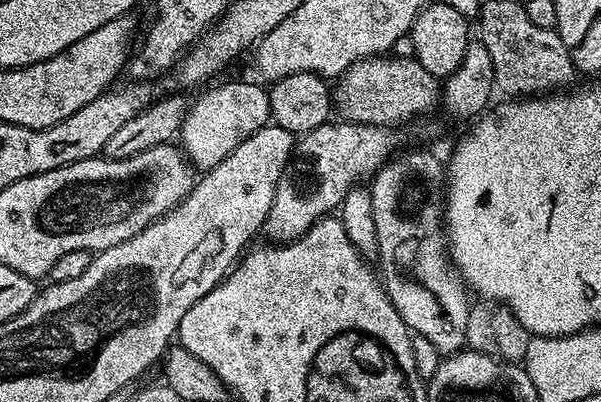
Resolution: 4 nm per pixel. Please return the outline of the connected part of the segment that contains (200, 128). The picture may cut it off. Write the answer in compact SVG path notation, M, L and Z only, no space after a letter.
M223 83L220 87L211 85L204 95L199 95L190 104L183 125L177 136L181 150L196 168L210 169L216 167L241 141L248 139L257 129L268 126L271 118L268 88L258 87L255 83Z

